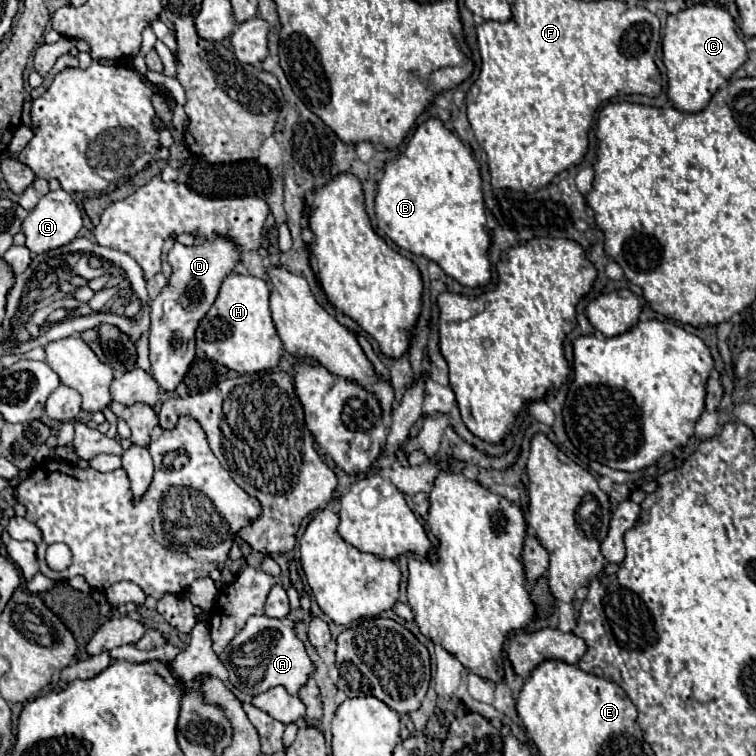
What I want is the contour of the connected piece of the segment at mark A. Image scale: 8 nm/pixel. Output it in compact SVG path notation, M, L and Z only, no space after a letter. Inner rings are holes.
M251 616L247 620L247 626L231 640L229 648L223 652L221 656L223 664L229 670L229 680L237 686L243 688L243 692L247 696L257 696L273 686L285 686L289 694L297 694L301 686L307 684L309 676L315 672L315 666L301 642L301 638L297 636L297 630L291 622L287 620L279 620L279 618L267 618L267 616ZM261 634L261 668L247 668L247 682L241 682L237 676L237 664L233 662L235 652L243 652L243 646L247 642L257 642Z

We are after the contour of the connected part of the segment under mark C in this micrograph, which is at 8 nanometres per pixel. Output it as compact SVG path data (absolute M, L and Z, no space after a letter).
M701 4L667 18L663 36L663 64L669 80L667 94L677 110L701 112L719 86L723 86L745 62L747 48L737 34L731 14L725 8Z

